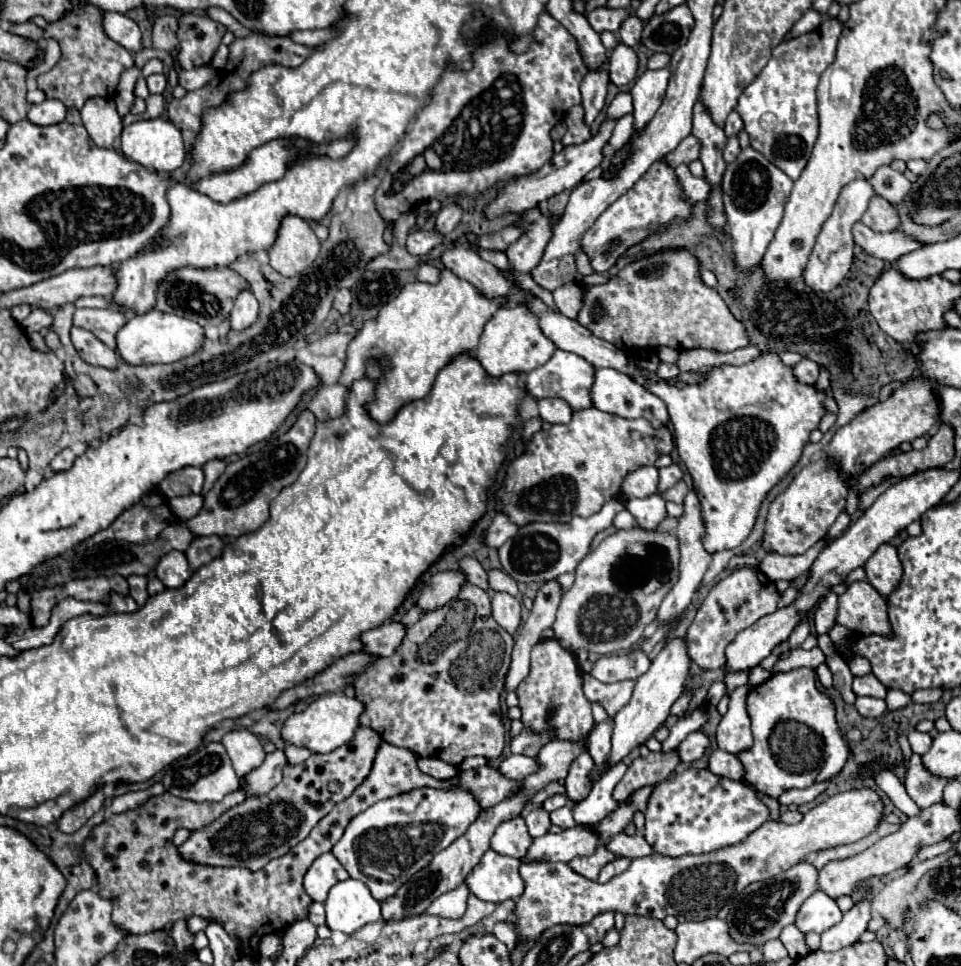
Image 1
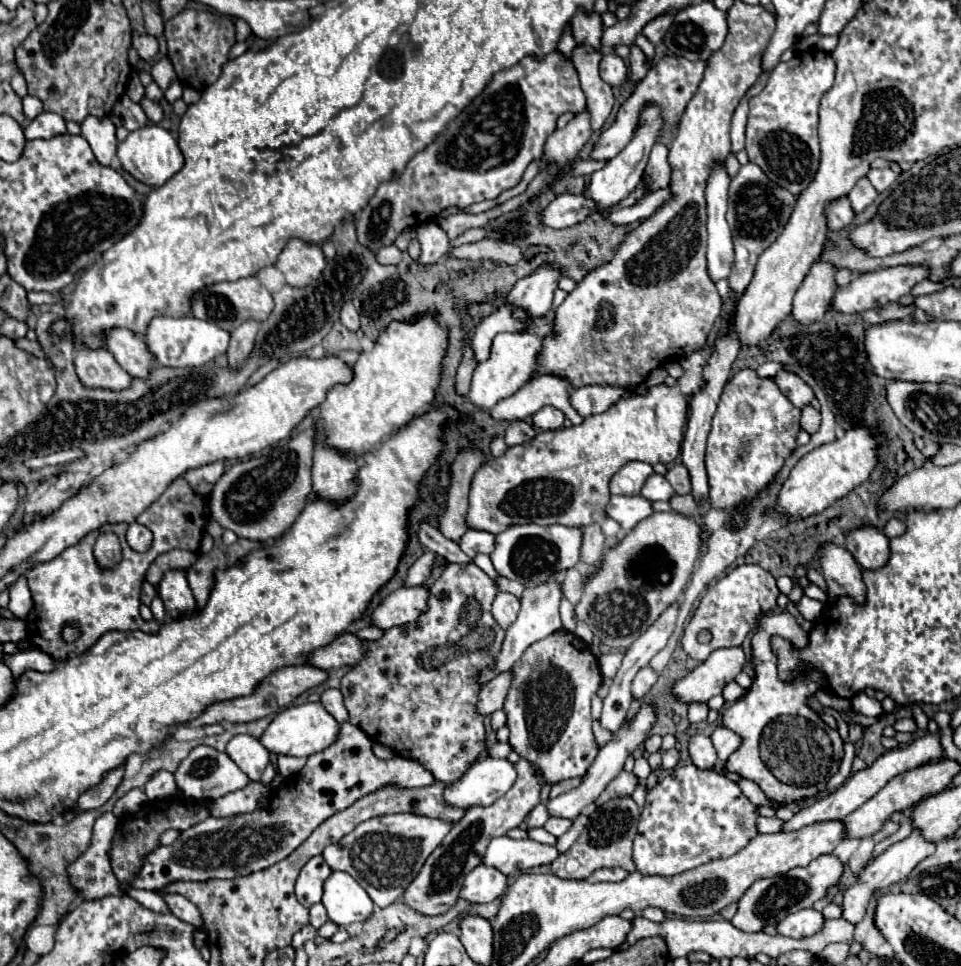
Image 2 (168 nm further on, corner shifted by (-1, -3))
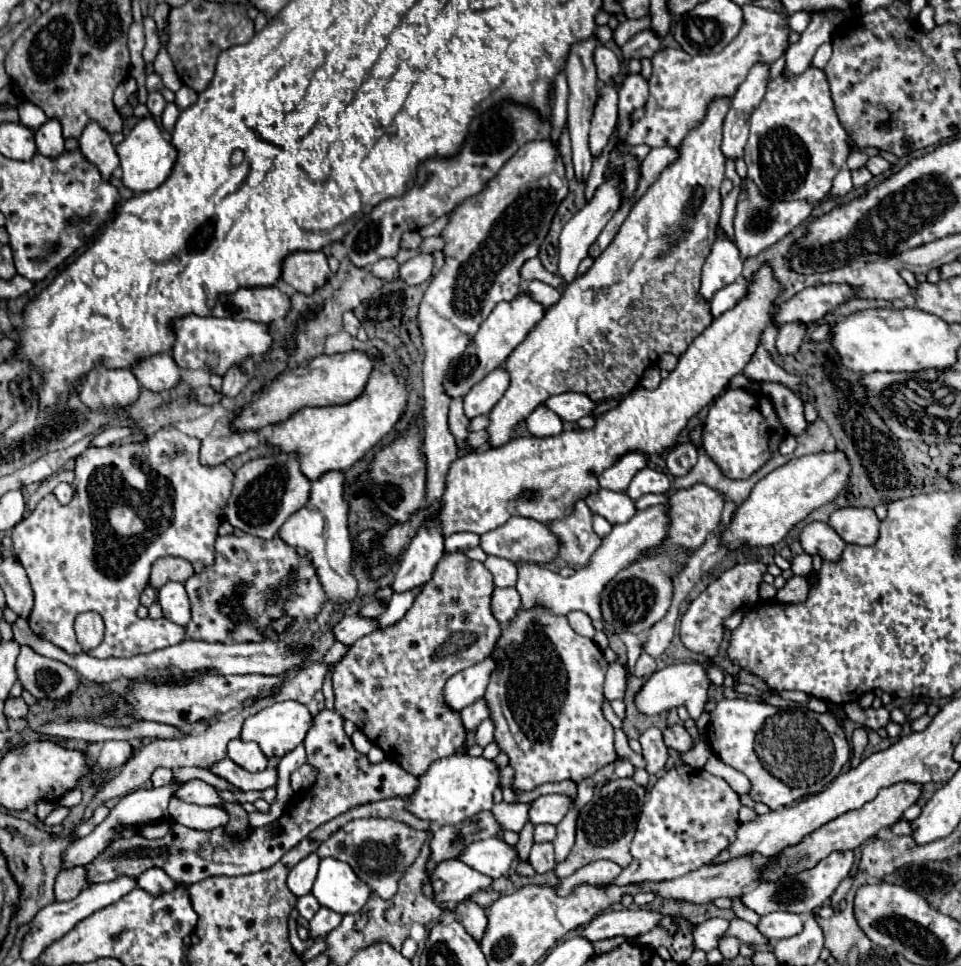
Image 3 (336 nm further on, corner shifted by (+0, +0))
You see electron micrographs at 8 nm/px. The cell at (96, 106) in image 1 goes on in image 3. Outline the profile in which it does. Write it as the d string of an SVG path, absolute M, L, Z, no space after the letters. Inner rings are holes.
M90 121L84 127L78 141L80 141L80 149L82 149L84 157L100 169L102 177L110 179L114 169L120 165L118 155L114 151L114 145L110 141L110 133L104 131L98 123Z

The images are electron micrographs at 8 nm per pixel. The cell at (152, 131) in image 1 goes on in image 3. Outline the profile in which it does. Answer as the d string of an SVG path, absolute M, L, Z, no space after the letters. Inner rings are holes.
M142 117L136 127L128 133L128 137L116 147L116 153L120 157L120 167L122 167L122 183L132 189L134 193L144 193L152 191L158 185L166 181L170 175L174 163L176 163L176 149L170 141L164 139L158 123L152 117Z

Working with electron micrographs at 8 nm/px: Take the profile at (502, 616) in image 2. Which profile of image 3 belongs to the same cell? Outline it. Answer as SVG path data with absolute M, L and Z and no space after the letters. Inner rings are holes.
M514 587L494 589L492 593L492 613L500 621L500 625L510 623L520 609L520 597Z

